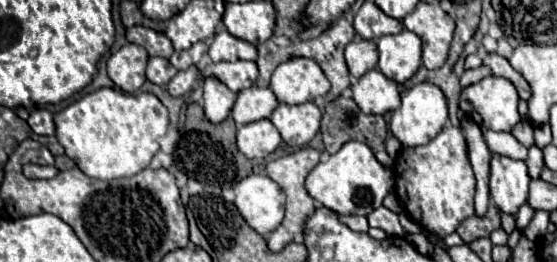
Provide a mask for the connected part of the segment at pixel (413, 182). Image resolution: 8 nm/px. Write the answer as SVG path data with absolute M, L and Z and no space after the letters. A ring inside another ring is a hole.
M448 123L428 145L402 149L392 169L396 177L396 197L404 205L404 211L426 231L446 237L454 233L464 219L474 215L476 179L462 129Z

